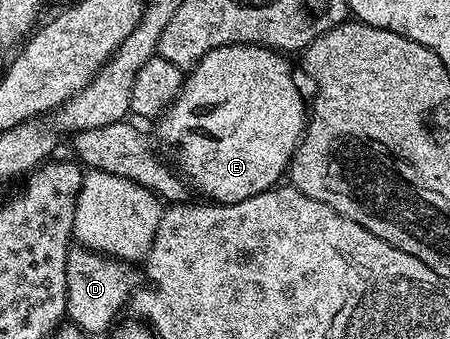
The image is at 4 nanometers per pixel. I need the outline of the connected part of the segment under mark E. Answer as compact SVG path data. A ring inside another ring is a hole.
M235 43L234 45L226 45L219 47L213 51L207 51L197 63L184 76L184 84L180 86L180 92L174 102L168 106L168 110L159 116L158 122L155 124L155 138L160 138L159 146L161 148L169 147L173 151L171 162L174 164L175 170L189 184L192 183L201 191L205 200L211 201L217 205L225 203L237 203L238 201L246 201L250 197L254 197L263 191L269 191L277 186L285 178L289 163L292 162L292 155L296 151L296 147L300 144L300 140L304 138L304 129L308 125L310 118L310 107L306 102L306 95L300 92L300 87L296 84L296 79L292 76L292 67L288 64L289 56L279 51L274 51L270 47L259 47L256 43Z

